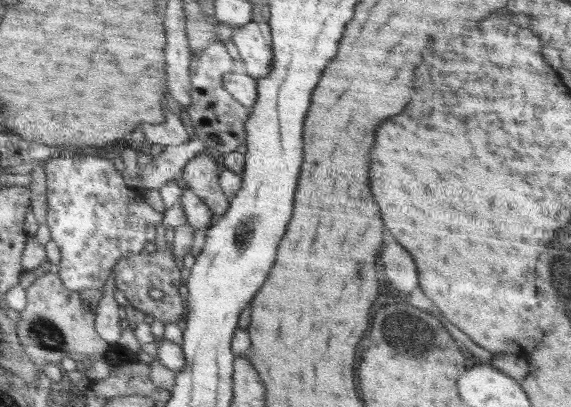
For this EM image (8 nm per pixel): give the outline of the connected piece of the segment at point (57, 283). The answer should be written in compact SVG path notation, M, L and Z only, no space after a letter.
M48 268L44 276L37 277L26 290L26 306L19 311L20 320L16 323L20 347L37 367L45 363L62 365L64 358L77 362L89 358L92 363L104 358L107 342L101 339L93 328L93 312L81 308L79 291L68 290L55 268Z

